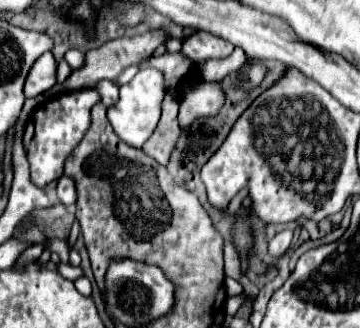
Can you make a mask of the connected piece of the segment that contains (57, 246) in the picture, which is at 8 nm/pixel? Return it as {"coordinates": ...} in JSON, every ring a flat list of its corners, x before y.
{"coordinates":[[53,239,53,241,49,241,49,243,43,243,43,249,49,249,49,251,53,251,53,253,57,253,63,263,69,263,69,247,67,247,67,241,63,241,63,239]]}

